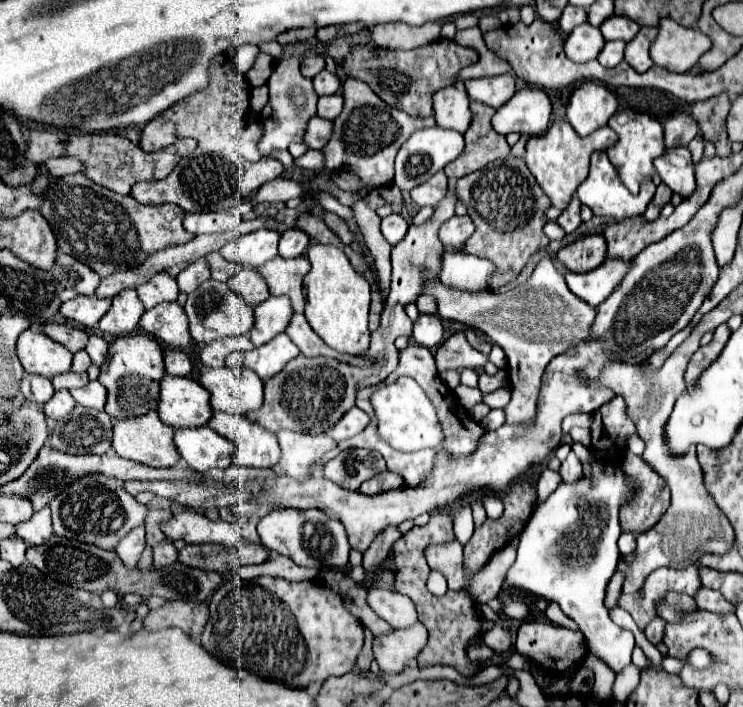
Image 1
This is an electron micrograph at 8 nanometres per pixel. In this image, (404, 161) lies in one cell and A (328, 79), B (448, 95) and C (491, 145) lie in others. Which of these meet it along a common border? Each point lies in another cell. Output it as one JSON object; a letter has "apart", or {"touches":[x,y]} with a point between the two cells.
{"A":"apart","B":{"touches":[450,128]},"C":{"touches":[459,154]}}

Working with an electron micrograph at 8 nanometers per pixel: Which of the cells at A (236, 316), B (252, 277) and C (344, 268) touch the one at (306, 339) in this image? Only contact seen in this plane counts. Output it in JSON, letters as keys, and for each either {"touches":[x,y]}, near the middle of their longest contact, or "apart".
{"A":"apart","B":"apart","C":{"touches":[328,344]}}

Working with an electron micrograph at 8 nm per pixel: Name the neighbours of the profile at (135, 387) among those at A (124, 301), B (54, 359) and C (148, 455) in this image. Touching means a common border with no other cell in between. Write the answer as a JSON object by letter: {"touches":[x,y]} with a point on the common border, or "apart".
{"A":{"touches":[122,335]},"B":"apart","C":{"touches":[134,416]}}

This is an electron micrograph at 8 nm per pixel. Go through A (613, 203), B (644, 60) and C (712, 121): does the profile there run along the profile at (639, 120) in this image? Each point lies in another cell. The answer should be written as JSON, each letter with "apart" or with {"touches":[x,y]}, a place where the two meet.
{"A":{"touches":[620,177]},"B":"apart","C":"apart"}

